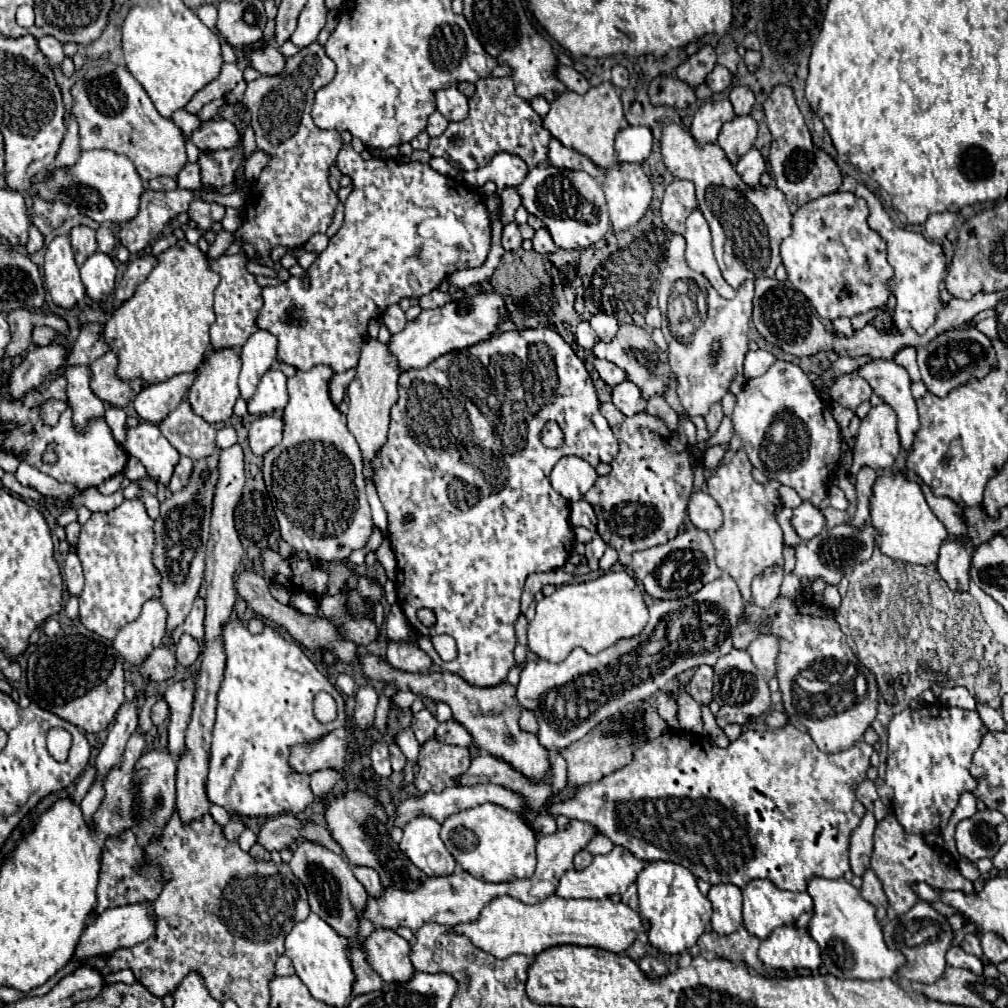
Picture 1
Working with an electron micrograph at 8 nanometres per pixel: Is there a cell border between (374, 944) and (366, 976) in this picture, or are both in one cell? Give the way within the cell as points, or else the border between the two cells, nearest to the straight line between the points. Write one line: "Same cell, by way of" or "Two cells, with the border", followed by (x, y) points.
Two cells, with the border (361, 946), (367, 962), (381, 976), (384, 983)

